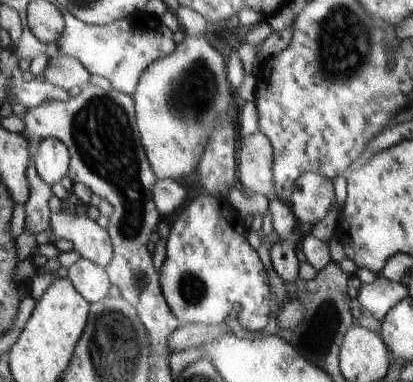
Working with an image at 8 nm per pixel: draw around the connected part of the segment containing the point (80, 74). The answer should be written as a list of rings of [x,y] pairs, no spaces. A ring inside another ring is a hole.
[[[58,56],[48,61],[42,78],[68,91],[72,87],[82,88],[90,83],[90,75],[91,73],[76,58]]]

